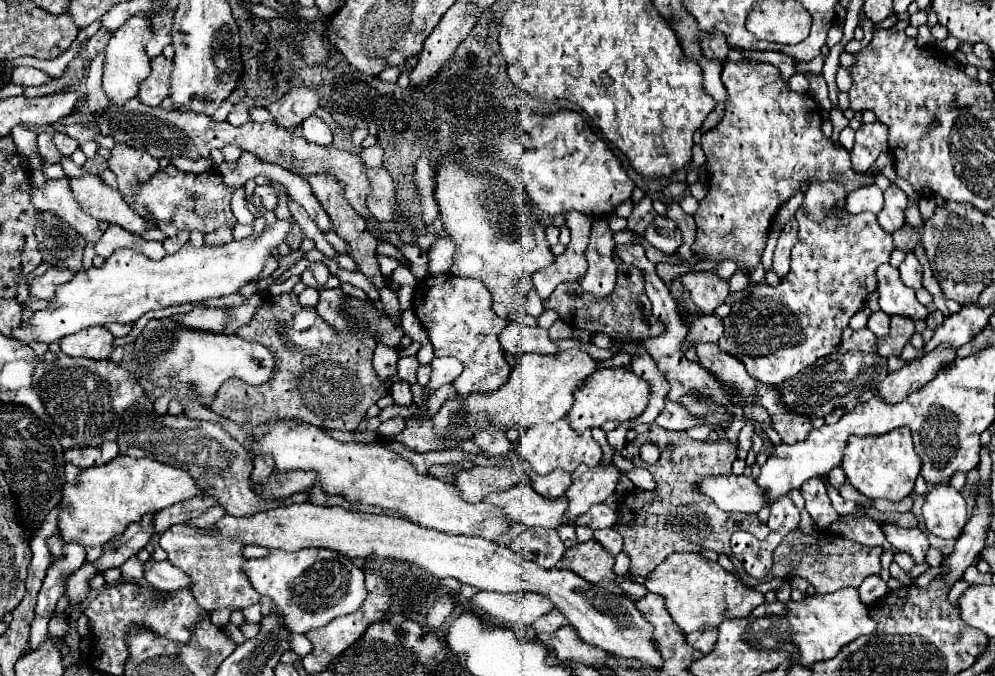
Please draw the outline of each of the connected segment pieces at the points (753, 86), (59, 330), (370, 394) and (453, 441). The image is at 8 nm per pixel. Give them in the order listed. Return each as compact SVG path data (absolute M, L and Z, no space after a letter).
M727 61L721 79L729 91L731 107L727 107L725 119L701 137L701 147L705 151L711 175L711 187L695 213L697 239L693 243L693 251L695 255L707 255L709 261L731 259L739 267L753 271L761 261L767 231L775 213L791 199L791 195L799 193L807 181L837 181L845 185L847 191L853 191L863 185L867 175L857 175L851 169L851 153L843 147L837 149L829 139L825 139L817 103L807 93L791 91L787 81L781 79L777 67L769 63Z
M277 221L271 229L265 229L259 237L247 237L243 241L231 241L223 247L201 247L195 249L187 243L179 253L167 255L161 261L153 261L133 249L113 251L101 267L89 267L75 273L69 283L55 289L55 297L47 309L35 311L25 325L15 327L11 333L23 343L43 341L53 343L65 335L77 333L85 327L105 323L133 323L151 309L165 309L171 305L183 305L203 301L211 297L225 297L235 293L239 287L255 279L271 251L277 249L279 241L287 239L291 229L289 221Z
M281 293L281 295L271 295L265 299L251 321L243 327L237 329L241 339L247 341L259 341L265 347L271 347L275 351L275 375L273 381L267 381L259 387L247 385L239 379L229 379L227 383L221 385L217 399L213 401L211 411L219 415L227 415L235 423L253 423L261 425L271 419L281 419L281 417L295 417L303 419L311 425L325 427L325 429L339 429L339 431L357 431L359 423L365 419L365 413L371 405L375 405L381 397L389 395L391 383L379 381L375 369L373 369L373 351L377 347L375 339L365 335L355 335L355 333L337 333L327 321L323 321L315 309L305 309L299 305L295 293Z
M579 349L563 351L559 355L525 353L517 359L509 381L497 391L447 399L433 417L433 431L439 439L443 439L445 449L457 449L463 441L473 439L475 429L509 431L515 425L527 429L535 423L555 423L567 415L573 405L573 391L599 369L597 365L597 361Z

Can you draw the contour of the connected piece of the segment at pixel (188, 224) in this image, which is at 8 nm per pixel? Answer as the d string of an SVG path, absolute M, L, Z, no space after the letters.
M169 165L155 173L149 183L135 187L135 199L149 209L149 213L157 219L159 229L167 237L175 237L181 231L201 231L203 235L217 231L219 227L233 229L237 219L231 211L231 197L235 187L227 187L217 171L205 173L183 173L177 167Z

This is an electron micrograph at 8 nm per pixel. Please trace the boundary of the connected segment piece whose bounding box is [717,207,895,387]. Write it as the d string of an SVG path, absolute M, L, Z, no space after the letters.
M799 207L795 211L795 219L799 221L799 241L791 251L791 271L779 281L779 285L753 285L745 299L735 301L731 305L731 313L723 319L723 337L717 341L719 349L737 357L755 381L771 387L779 387L783 379L795 377L819 357L835 351L835 347L841 343L841 331L849 325L849 319L865 307L867 295L875 291L877 267L889 263L891 251L895 249L893 237L879 227L873 213L851 215L845 209L839 211L833 207L819 223L809 219L805 209Z

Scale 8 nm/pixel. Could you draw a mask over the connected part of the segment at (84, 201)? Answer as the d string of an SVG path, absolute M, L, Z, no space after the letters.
M85 173L81 177L69 177L71 179L71 191L75 195L75 201L87 215L99 219L99 221L109 221L115 225L121 225L123 229L143 235L149 227L143 217L139 217L121 197L117 189L111 189L105 185L99 175Z

